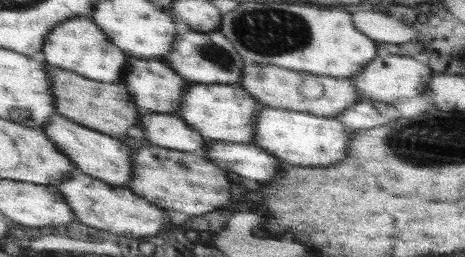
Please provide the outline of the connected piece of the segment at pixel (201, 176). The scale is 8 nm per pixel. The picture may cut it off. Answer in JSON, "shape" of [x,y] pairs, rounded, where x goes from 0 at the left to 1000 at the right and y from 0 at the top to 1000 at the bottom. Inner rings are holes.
{"shape":[[[327,560],[305,568],[284,607],[288,685],[271,728],[292,759],[335,790],[340,805],[381,817],[417,844],[486,809],[495,802],[495,778],[503,778],[499,763],[503,716],[495,708],[482,661],[473,661],[460,626],[439,603],[439,584],[396,591]]]}

